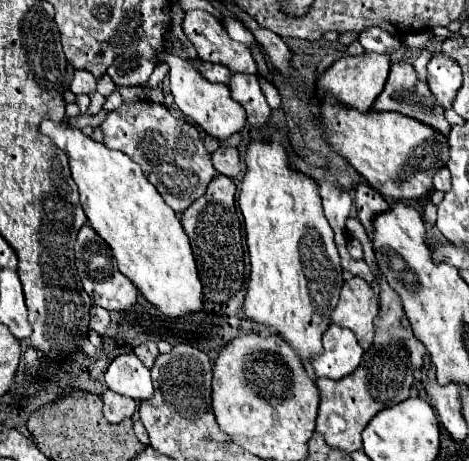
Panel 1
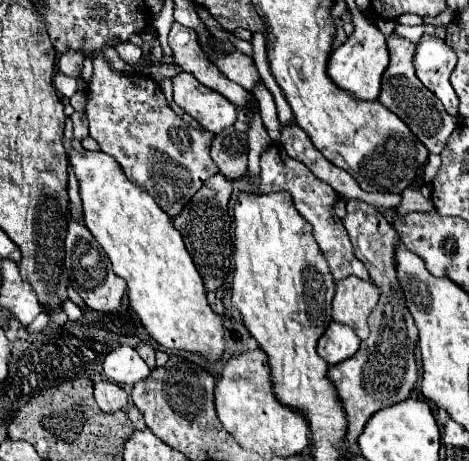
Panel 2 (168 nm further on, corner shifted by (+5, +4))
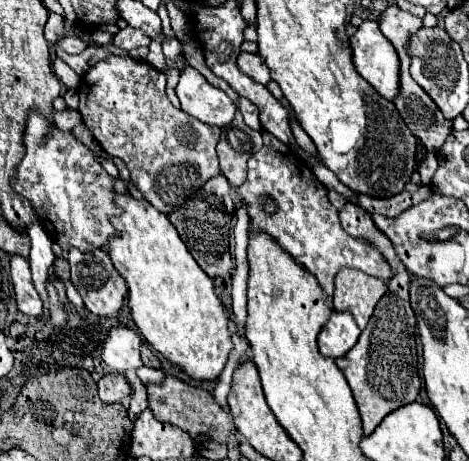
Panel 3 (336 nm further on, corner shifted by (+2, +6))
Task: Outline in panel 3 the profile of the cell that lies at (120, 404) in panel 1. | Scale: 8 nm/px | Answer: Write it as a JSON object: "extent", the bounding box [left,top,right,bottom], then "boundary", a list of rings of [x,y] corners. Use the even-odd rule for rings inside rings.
{"extent":[99,374,131,402],"boundary":[[[105,374],[99,380],[99,398],[103,402],[123,402],[131,396],[131,386],[123,374]]]}

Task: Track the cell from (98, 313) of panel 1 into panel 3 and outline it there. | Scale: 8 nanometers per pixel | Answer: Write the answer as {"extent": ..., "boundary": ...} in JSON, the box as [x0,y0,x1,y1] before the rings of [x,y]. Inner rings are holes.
{"extent":[53,258,70,282],"boundary":[[[56,258],[53,264],[53,276],[63,282],[70,280],[70,265],[66,258]]]}

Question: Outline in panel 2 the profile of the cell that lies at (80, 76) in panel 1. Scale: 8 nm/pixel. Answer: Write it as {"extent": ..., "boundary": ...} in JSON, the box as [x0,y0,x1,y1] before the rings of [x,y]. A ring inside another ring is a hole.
{"extent":[58,52,84,78],"boundary":[[[66,52],[58,60],[58,70],[62,74],[70,76],[70,78],[80,78],[80,74],[82,74],[82,62],[84,62],[84,56],[80,56],[80,52]]]}

